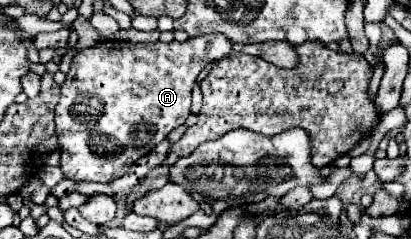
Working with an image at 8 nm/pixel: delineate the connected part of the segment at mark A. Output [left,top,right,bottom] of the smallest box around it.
[55,35,227,183]

